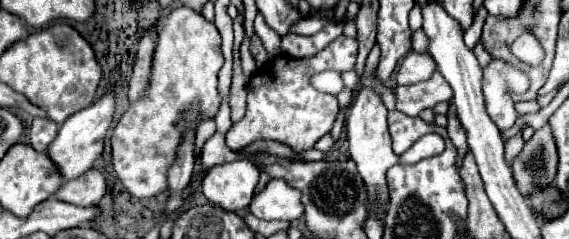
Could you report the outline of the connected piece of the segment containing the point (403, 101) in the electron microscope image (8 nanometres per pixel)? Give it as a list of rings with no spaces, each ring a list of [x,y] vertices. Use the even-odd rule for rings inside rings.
[[[438,70],[426,82],[396,88],[396,108],[408,116],[418,116],[422,110],[434,108],[438,102],[450,100],[452,90]]]

